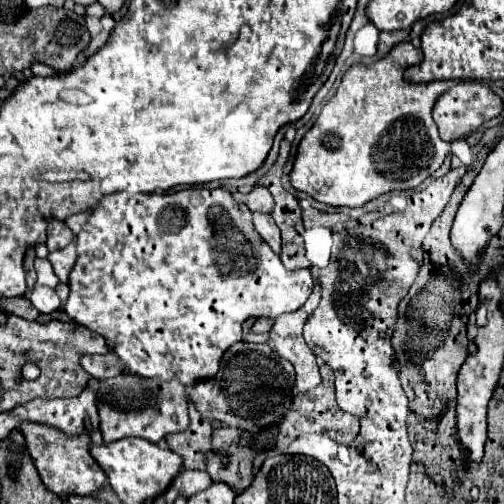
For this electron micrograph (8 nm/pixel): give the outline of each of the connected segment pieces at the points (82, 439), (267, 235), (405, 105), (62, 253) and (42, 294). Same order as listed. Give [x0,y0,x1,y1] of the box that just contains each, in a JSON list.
[[21,422,105,496],[253,212,281,254],[291,42,457,208],[49,238,77,284],[29,286,61,314]]

